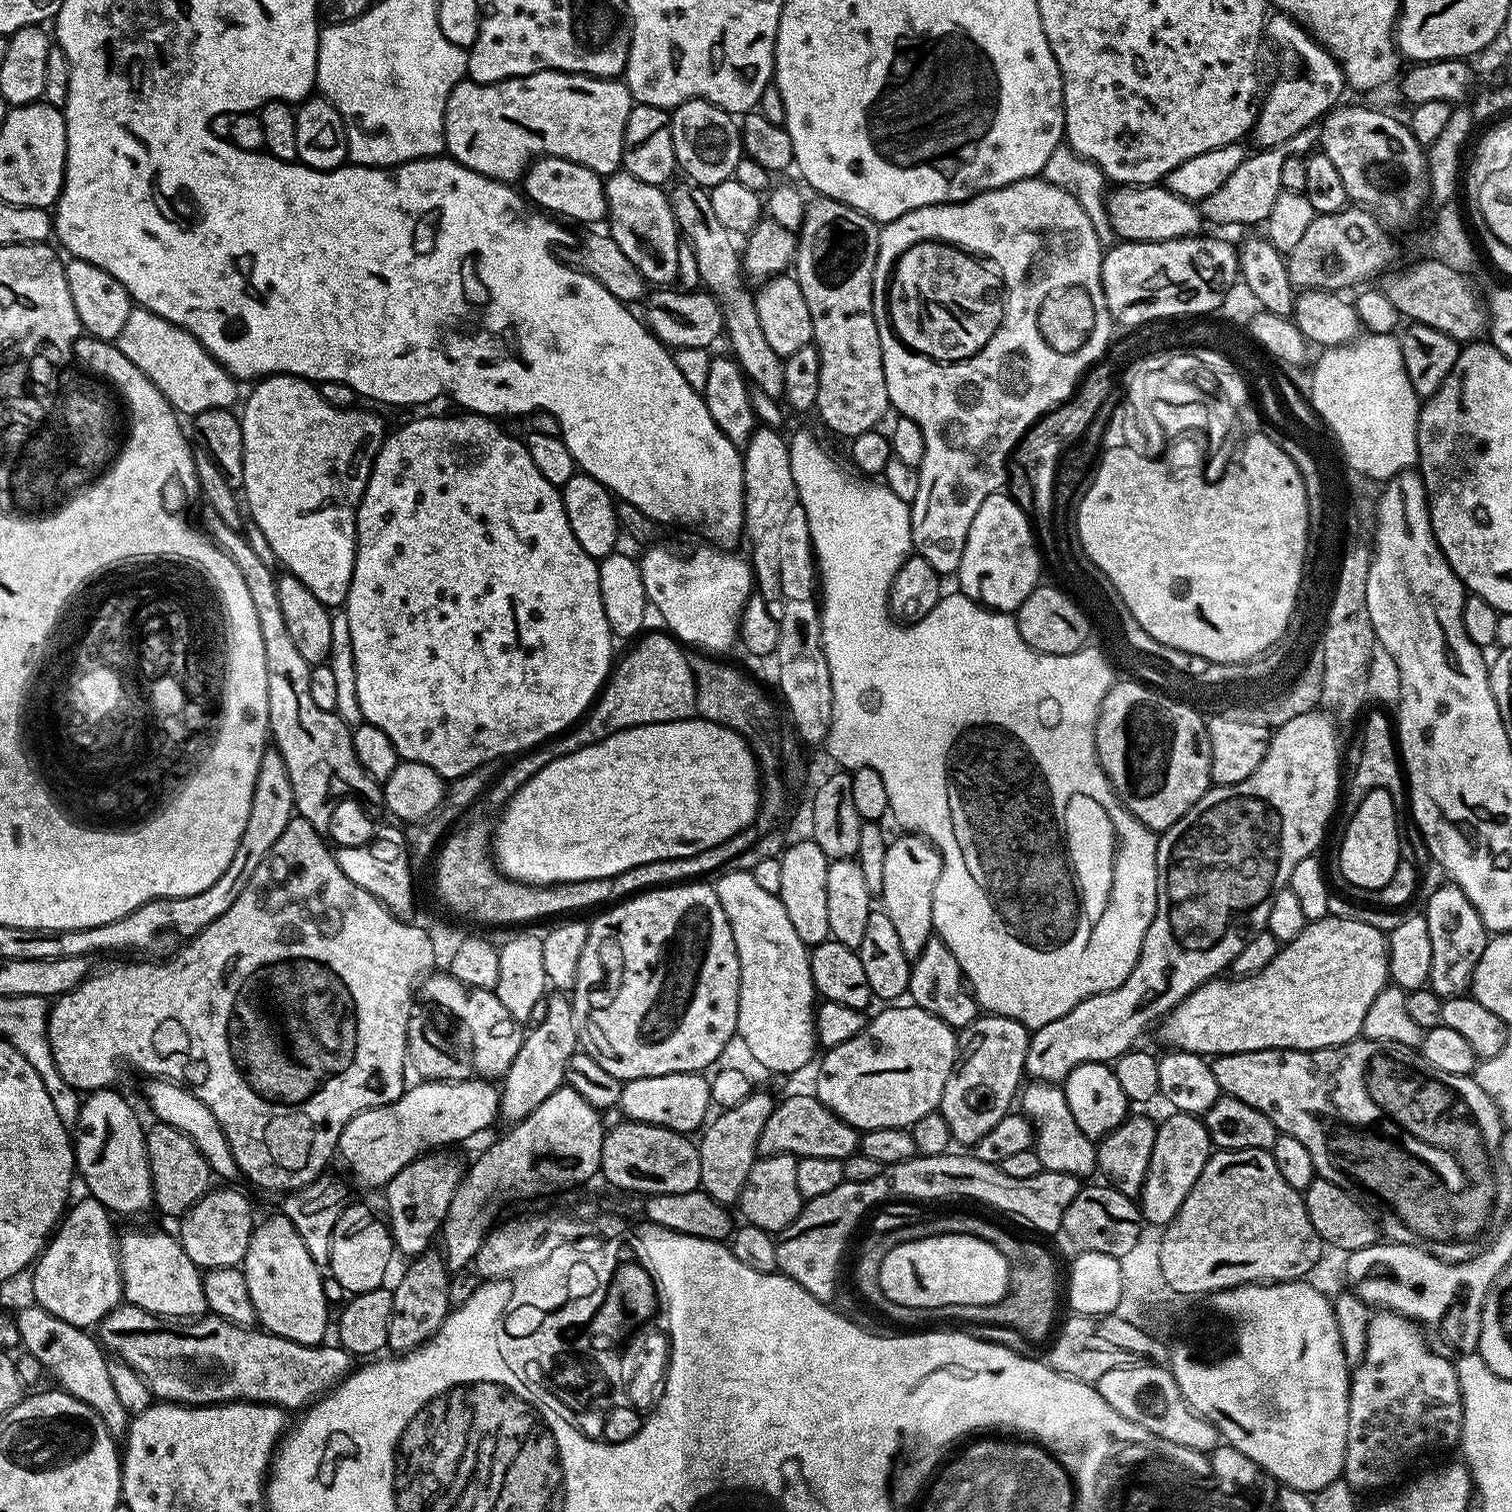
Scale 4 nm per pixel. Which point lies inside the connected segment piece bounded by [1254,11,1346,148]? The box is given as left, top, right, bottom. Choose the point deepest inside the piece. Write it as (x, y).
(1310, 84)

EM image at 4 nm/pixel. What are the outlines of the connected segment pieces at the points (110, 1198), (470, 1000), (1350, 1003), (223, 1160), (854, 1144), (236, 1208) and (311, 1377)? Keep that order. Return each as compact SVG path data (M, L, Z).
M100 1088L83 1097L80 1117L74 1125L76 1170L81 1177L84 1175L87 1195L107 1208L109 1213L117 1217L136 1216L153 1207L146 1128L140 1125L127 1098L116 1091Z
M436 970L432 974L428 981L423 981L424 996L433 1000L438 1007L445 1008L454 1019L464 1023L464 1028L468 1031L468 1040L472 1043L470 1059L475 1075L480 1078L505 1076L510 1070L510 1062L514 1062L518 1050L522 1050L526 1032L521 1021L514 1019L510 1010L506 1010L506 1006L498 1002L493 989L471 988L444 970Z
M1329 914L1308 923L1302 934L1283 945L1270 966L1255 976L1224 979L1207 980L1164 1015L1158 1029L1165 1049L1215 1058L1222 1054L1267 1048L1313 1052L1355 1040L1360 1036L1362 1018L1366 1018L1370 1002L1374 1002L1374 998L1378 998L1380 991L1389 983L1388 942L1383 931L1380 933L1364 920Z
M159 1078L149 1079L147 1083L148 1085L144 1088L144 1096L148 1099L153 1114L156 1115L155 1119L161 1124L174 1126L174 1130L182 1130L182 1134L186 1134L186 1138L190 1138L190 1142L194 1142L194 1146L198 1146L202 1158L206 1158L209 1168L212 1169L213 1177L220 1179L221 1176L224 1179L221 1181L224 1182L232 1182L232 1179L237 1179L240 1176L240 1167L234 1162L230 1142L226 1138L222 1126L218 1126L218 1118L214 1118L214 1114L210 1114L210 1106L206 1106L182 1084Z
M815 1095L788 1096L772 1109L770 1118L760 1135L760 1156L777 1156L790 1154L794 1157L834 1158L845 1160L848 1156L857 1155L861 1133L851 1128L842 1118L838 1118L826 1105L817 1100Z
M232 1186L220 1187L224 1188L213 1187L205 1192L204 1197L179 1221L178 1239L182 1250L186 1250L186 1258L201 1270L243 1265L244 1255L250 1246L254 1227L251 1202L242 1193L235 1192Z
M124 1302L98 1325L98 1339L115 1359L129 1364L146 1382L157 1401L169 1404L231 1404L234 1400L253 1400L255 1404L274 1404L278 1408L303 1410L321 1396L333 1391L354 1368L354 1357L335 1343L299 1344L252 1326L232 1324L215 1314L205 1314L187 1322L156 1316Z

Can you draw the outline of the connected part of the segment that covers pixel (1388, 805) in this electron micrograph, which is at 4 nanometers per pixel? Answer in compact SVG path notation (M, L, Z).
M1371 788L1362 798L1354 818L1350 818L1343 836L1338 840L1340 872L1346 883L1376 894L1382 886L1386 886L1386 882L1390 882L1390 877L1402 859L1400 824L1396 821L1396 816L1398 809L1394 806L1390 794L1386 794L1386 790Z

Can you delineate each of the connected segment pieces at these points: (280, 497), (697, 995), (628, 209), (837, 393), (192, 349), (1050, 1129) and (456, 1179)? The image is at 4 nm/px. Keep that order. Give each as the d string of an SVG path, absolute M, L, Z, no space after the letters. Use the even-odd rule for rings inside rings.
M265 376L251 385L252 393L244 404L244 412L239 413L242 426L242 446L244 447L244 486L242 500L246 505L247 515L258 524L260 530L266 536L270 549L274 550L279 563L286 566L287 575L297 576L318 598L318 602L329 606L343 605L348 596L352 571L354 570L354 558L356 557L356 511L360 505L360 499L364 497L364 491L368 485L368 479L372 473L372 464L376 455L386 439L384 424L372 412L363 412L360 406L351 408L335 408L322 398L319 387L311 380L304 380L301 376Z
M685 882L621 899L588 924L586 946L582 946L578 974L570 989L576 1038L583 1052L621 1082L662 1074L703 1073L717 1063L724 1047L736 1036L738 950L715 887L704 883L708 882Z
M623 170L604 180L604 193L608 199L607 231L614 242L618 242L622 254L638 266L645 281L652 286L668 286L676 279L678 229L669 193L664 191L663 187L642 182Z
M817 195L807 201L800 235L796 237L794 275L806 298L812 319L812 338L820 355L820 378L815 411L832 432L851 438L866 434L890 412L886 378L882 366L882 346L878 326L872 313L872 275L878 258L881 225L866 214L828 196Z
M133 307L116 345L124 357L158 386L159 392L171 402L179 415L193 416L202 410L232 408L235 405L238 396L235 377L229 375L188 331L174 326L147 308Z
M1025 1083L1018 1096L1018 1108L1032 1123L1034 1150L1038 1154L1043 1171L1081 1178L1087 1178L1091 1172L1097 1171L1096 1144L1090 1138L1086 1138L1082 1130L1078 1130L1078 1122L1074 1122L1074 1114L1070 1114L1070 1106L1060 1084Z
M425 1154L402 1166L394 1178L382 1189L384 1204L388 1207L386 1223L392 1233L395 1251L405 1252L408 1258L415 1258L429 1251L432 1239L437 1239L443 1229L444 1219L450 1210L450 1202L462 1179L462 1168L444 1154Z

